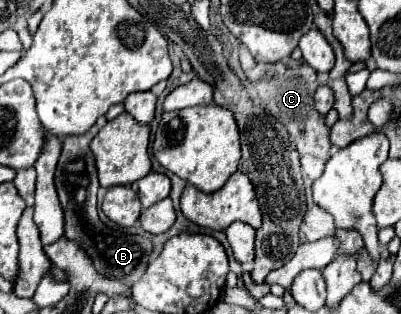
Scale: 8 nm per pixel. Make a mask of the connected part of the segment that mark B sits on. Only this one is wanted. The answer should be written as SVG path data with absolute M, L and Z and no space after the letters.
M100 116L86 134L64 138L62 156L56 166L54 182L56 182L58 196L60 196L60 204L64 208L64 220L66 220L64 234L68 238L72 238L74 242L78 242L88 252L88 256L92 258L92 262L100 274L116 278L126 284L134 284L136 280L140 280L140 276L144 274L144 270L148 266L152 242L144 236L114 232L98 218L96 192L100 186L98 186L98 172L96 172L96 164L94 164L94 154L90 150L90 142L104 124L106 124L106 118Z

